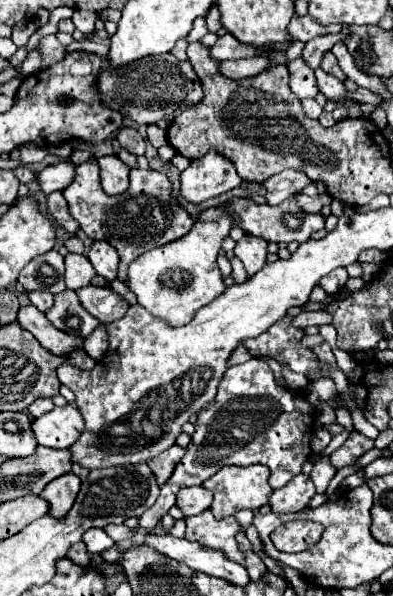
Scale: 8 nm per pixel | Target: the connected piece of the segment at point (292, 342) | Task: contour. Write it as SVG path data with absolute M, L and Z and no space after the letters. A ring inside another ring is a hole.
M284 317L274 323L266 333L242 341L254 357L274 357L278 363L288 363L292 371L306 375L318 367L314 353L308 347L302 347L298 341L304 337L302 329L292 325L292 317Z

